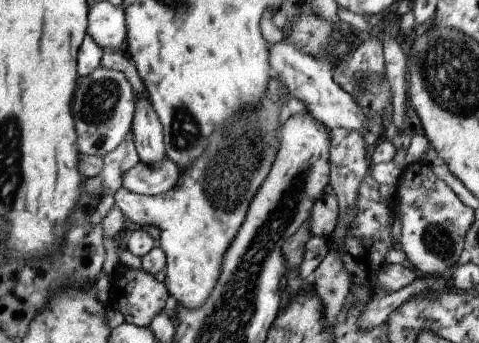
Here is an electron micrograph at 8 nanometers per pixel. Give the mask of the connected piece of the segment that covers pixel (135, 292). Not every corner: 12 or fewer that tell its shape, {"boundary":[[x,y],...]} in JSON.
{"boundary":[[128,268],[119,281],[125,321],[150,326],[166,305],[166,284]]}

